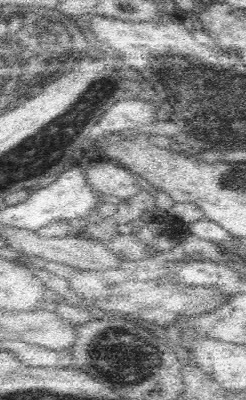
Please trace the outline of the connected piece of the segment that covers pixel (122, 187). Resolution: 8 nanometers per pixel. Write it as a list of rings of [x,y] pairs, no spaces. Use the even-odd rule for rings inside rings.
[[[112,161],[90,163],[81,167],[81,172],[85,174],[87,184],[100,196],[114,195],[119,199],[129,199],[141,190],[135,176]]]

